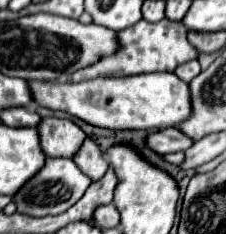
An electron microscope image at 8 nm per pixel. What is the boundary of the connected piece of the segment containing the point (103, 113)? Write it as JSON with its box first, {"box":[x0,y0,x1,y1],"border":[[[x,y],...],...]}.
{"box":[29,72,191,130],"border":[[[173,72],[159,74],[137,74],[125,78],[95,78],[87,82],[29,82],[33,98],[39,106],[51,110],[69,112],[87,124],[113,128],[113,130],[135,130],[135,128],[169,128],[179,126],[191,116],[191,90]]]}

